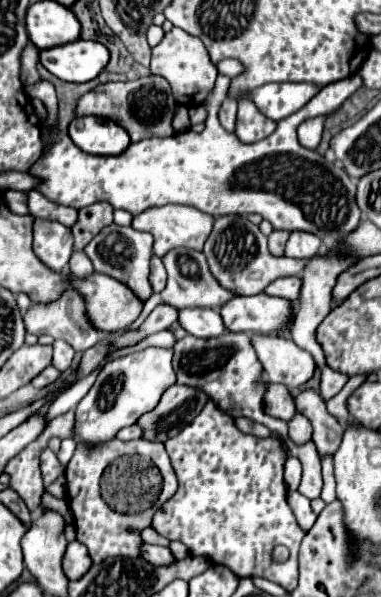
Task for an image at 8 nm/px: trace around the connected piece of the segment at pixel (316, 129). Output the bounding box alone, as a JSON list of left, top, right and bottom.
[298,115,328,149]

